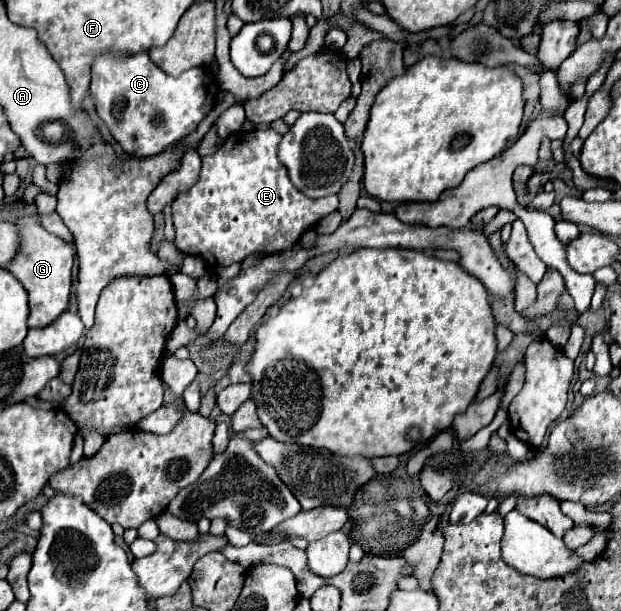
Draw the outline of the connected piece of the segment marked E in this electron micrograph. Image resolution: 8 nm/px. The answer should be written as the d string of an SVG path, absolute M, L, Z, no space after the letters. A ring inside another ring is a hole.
M272 127L256 129L256 131L252 131L252 133L236 133L236 135L228 137L216 153L202 157L202 171L200 171L200 177L198 177L196 185L192 185L190 189L182 191L182 193L174 199L174 203L172 203L172 217L174 217L174 229L176 229L176 245L178 245L178 249L180 249L182 253L202 257L202 259L212 267L212 271L214 271L216 275L220 275L220 273L222 273L224 269L228 269L230 265L242 263L248 255L272 255L272 253L280 253L280 251L284 251L284 249L292 249L292 245L296 245L296 243L300 241L302 233L306 233L306 231L312 229L322 217L326 217L328 213L332 213L332 211L338 209L338 195L328 195L328 197L324 197L324 199L310 199L310 197L306 197L304 193L300 193L300 191L290 183L290 177L288 177L288 173L286 173L286 167L284 167L284 165L280 163L280 159L278 159L278 145L280 145L280 141L282 141L282 135L280 135L278 131L274 131Z

